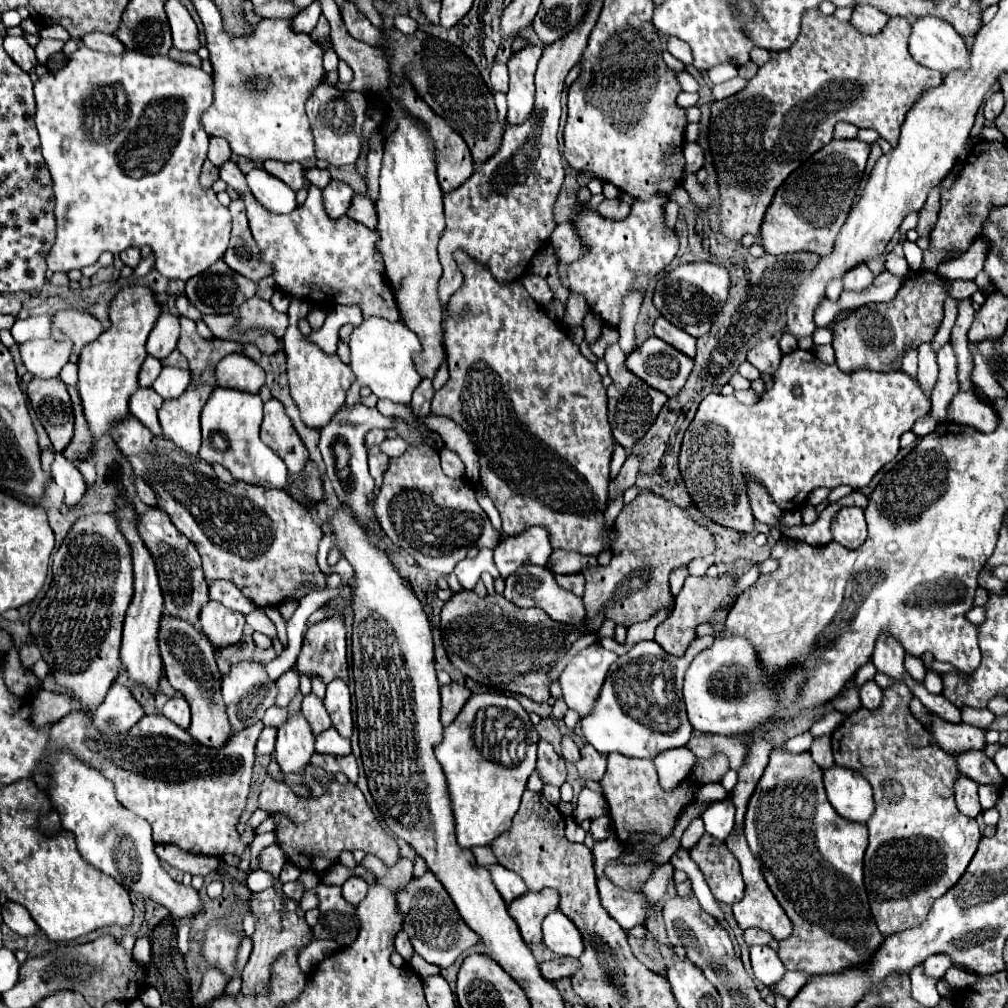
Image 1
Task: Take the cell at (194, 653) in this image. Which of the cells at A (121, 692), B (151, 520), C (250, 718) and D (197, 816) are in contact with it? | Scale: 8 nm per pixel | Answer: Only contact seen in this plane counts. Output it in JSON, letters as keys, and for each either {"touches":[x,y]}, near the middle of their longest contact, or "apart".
{"A":"apart","B":{"touches":[179,618]},"C":{"touches":[224,706]},"D":{"touches":[207,745]}}

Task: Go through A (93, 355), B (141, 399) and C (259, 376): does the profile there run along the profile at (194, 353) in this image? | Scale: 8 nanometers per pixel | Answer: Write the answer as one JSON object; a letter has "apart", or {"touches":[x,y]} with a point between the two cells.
{"A":"apart","B":"apart","C":{"touches":[227,355]}}

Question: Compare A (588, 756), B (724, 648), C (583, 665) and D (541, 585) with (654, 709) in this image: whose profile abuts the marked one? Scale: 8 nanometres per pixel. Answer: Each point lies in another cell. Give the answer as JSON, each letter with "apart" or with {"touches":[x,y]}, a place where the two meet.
{"A":{"touches":[595,748]},"B":{"touches":[685,707]},"C":{"touches":[601,689]},"D":"apart"}

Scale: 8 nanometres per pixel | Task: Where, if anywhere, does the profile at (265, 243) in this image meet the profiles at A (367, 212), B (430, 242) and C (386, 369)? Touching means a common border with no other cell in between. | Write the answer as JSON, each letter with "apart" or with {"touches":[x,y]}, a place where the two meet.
{"A":{"touches":[360,222]},"B":{"touches":[385,275]},"C":{"touches":[381,318]}}

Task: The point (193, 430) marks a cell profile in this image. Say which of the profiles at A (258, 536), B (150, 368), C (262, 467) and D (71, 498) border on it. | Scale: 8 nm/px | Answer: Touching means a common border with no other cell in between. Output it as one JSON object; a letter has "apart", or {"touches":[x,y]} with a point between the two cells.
{"A":{"touches":[179,447]},"B":"apart","C":{"touches":[200,420]},"D":"apart"}

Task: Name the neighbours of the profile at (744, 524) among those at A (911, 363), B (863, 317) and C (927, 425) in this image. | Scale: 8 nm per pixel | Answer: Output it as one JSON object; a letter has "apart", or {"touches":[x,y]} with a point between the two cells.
{"A":{"touches":[908,374]},"B":{"touches":[865,369]},"C":{"touches":[917,419]}}

